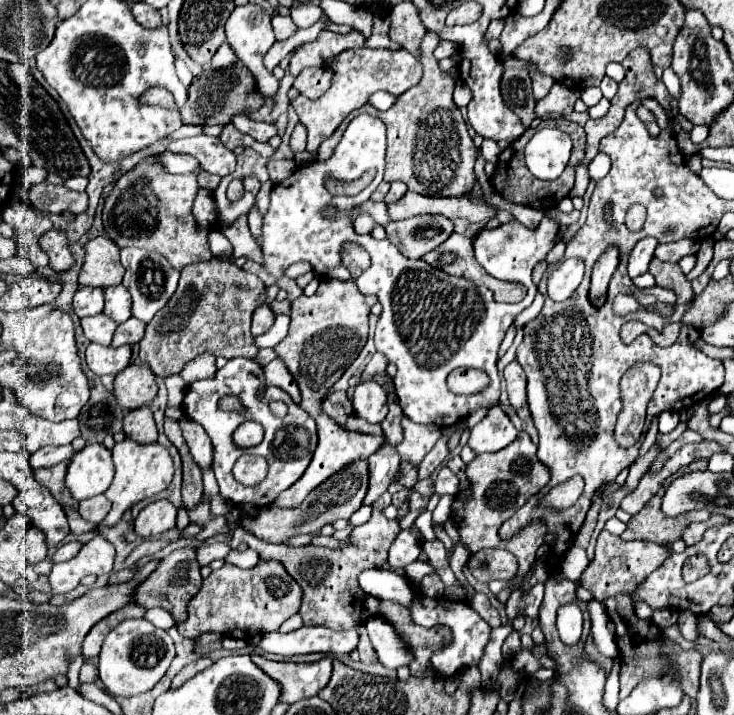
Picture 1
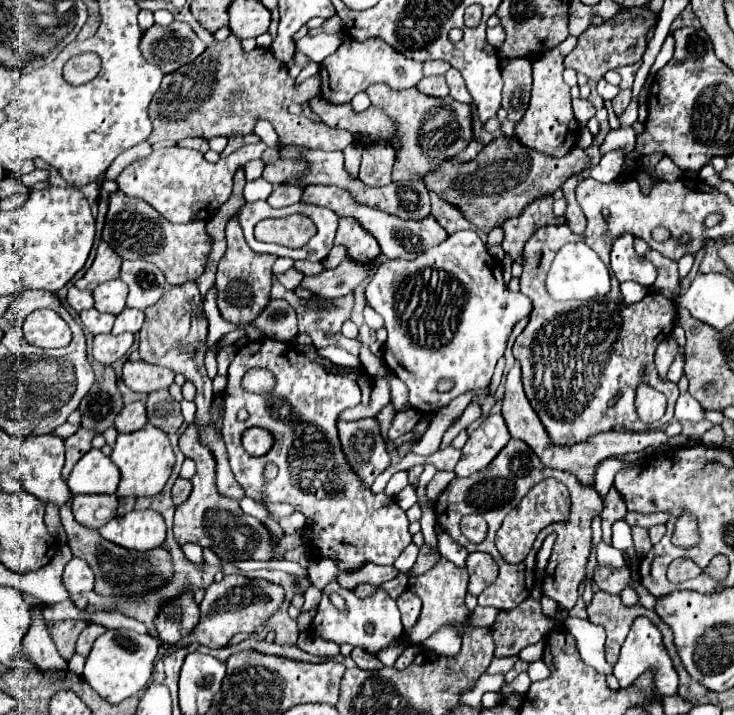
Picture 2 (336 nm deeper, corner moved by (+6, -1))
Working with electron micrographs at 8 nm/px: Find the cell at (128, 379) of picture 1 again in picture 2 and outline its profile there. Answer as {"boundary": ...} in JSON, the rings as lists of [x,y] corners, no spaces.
{"boundary":[[[127,360],[123,366],[123,382],[133,390],[133,392],[143,392],[149,394],[159,388],[167,388],[173,384],[175,372],[163,366],[147,364],[143,360],[131,362]]]}

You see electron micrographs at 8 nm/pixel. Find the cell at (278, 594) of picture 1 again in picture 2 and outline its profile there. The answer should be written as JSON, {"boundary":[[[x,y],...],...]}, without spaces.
{"boundary":[[[225,576],[221,582],[213,582],[207,590],[205,590],[205,598],[201,602],[201,620],[195,626],[195,630],[185,636],[177,646],[171,648],[163,648],[167,650],[175,650],[179,646],[187,646],[191,642],[199,642],[207,648],[223,648],[229,644],[229,640],[235,634],[251,634],[255,632],[257,626],[263,626],[273,612],[281,606],[283,602],[283,588],[265,580],[249,580],[243,576]]]}

